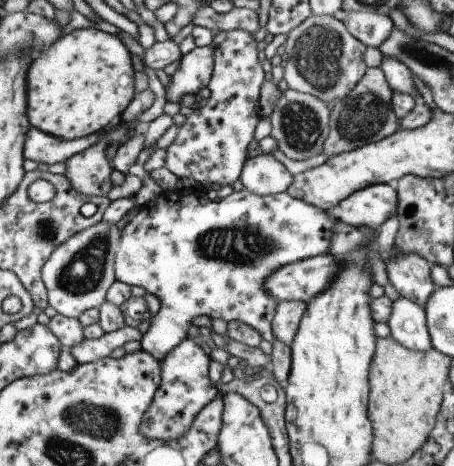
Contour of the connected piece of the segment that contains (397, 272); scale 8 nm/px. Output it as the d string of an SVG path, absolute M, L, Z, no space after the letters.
M393 247L393 255L386 265L386 271L388 273L389 282L400 296L405 296L405 298L409 298L409 300L413 300L417 302L417 304L423 305L423 308L427 308L429 298L433 296L438 288L437 285L435 285L435 280L431 278L431 267L432 264L425 260L423 256L417 255L417 252L409 252L409 254L397 252L397 254L395 254Z

